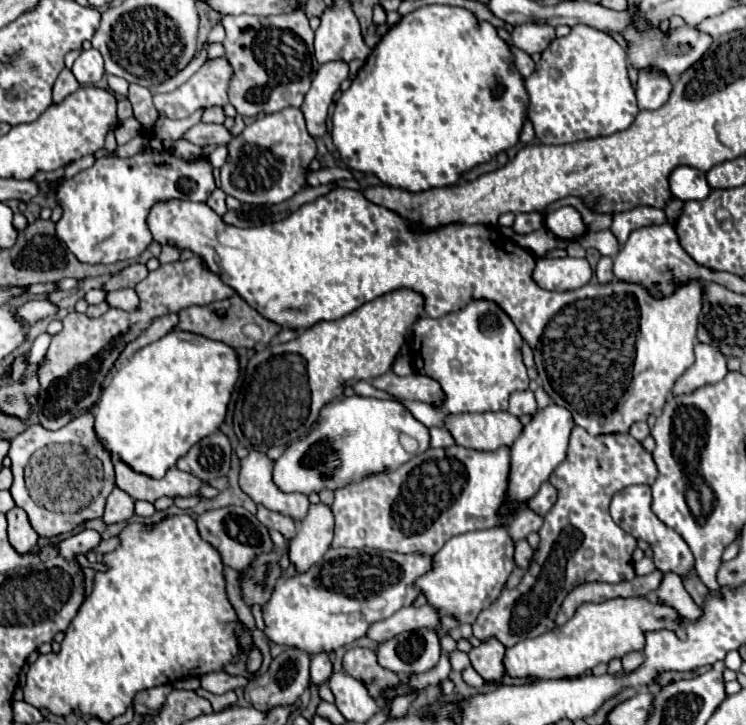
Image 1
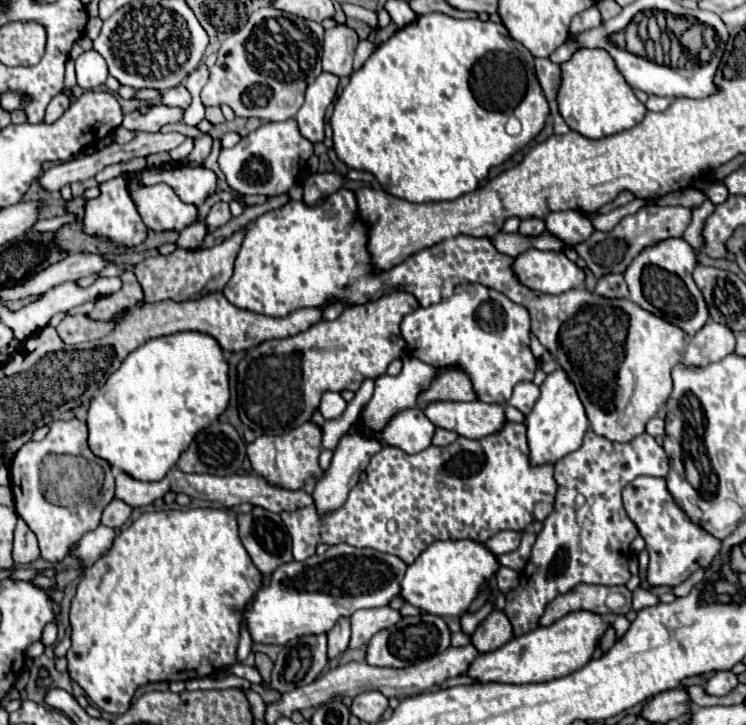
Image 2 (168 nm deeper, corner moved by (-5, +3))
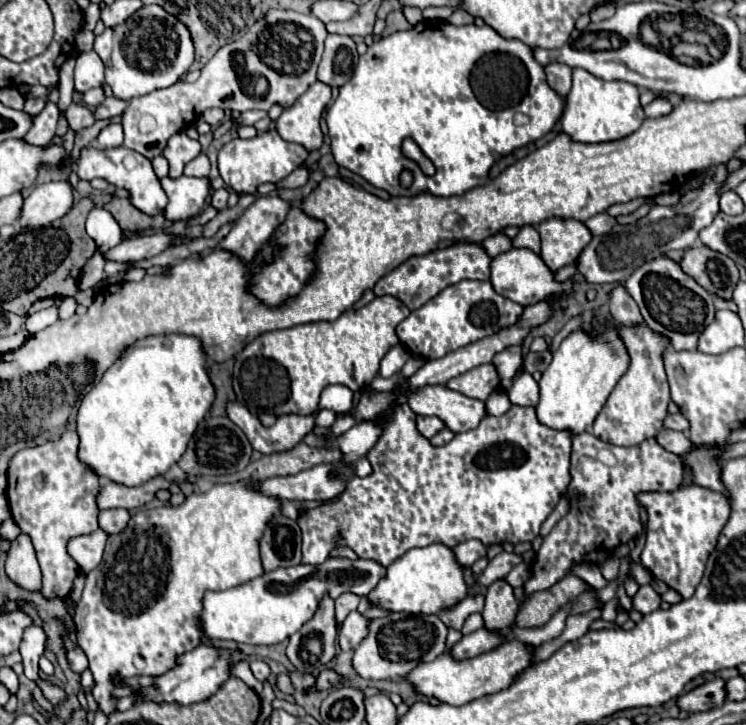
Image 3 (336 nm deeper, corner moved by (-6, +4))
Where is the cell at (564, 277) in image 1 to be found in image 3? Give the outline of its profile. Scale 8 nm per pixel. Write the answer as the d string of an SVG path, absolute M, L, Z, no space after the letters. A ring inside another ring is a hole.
M510 249L506 253L500 253L498 257L494 257L492 265L492 275L490 275L490 283L494 285L496 293L528 307L528 305L536 305L540 301L546 301L552 295L560 295L572 289L572 279L566 281L556 281L554 271L544 263L544 259L530 251L530 249Z

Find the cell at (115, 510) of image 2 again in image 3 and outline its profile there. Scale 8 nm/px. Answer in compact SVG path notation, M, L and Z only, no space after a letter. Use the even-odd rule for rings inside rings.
M104 509L98 515L98 523L106 533L120 533L126 523L128 523L130 515L126 509Z

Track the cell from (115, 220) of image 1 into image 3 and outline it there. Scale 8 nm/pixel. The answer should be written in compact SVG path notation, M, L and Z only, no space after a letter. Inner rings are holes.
M164 177L164 191L170 199L166 209L166 217L172 221L184 221L204 211L206 199L210 195L210 179L208 177L186 177L178 179Z

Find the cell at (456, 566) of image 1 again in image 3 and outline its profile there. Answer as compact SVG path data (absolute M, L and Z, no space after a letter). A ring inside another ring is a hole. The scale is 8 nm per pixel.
M426 545L410 549L394 565L388 567L386 581L378 583L378 589L370 593L370 601L388 611L404 613L440 613L454 607L468 595L468 583L464 579L464 567L458 563L454 551L446 545Z

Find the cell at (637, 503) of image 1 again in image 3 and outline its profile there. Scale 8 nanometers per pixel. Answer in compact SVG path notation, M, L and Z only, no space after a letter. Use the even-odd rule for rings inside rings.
M696 485L670 493L644 491L638 493L638 503L648 513L646 545L640 555L642 565L684 599L692 597L698 581L702 579L708 555L716 547L718 535L730 517L730 503L720 493Z

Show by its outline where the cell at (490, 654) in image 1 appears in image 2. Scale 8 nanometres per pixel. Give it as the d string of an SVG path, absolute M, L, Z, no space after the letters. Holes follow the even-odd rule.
M493 608L491 614L471 634L471 642L479 652L491 652L513 638L513 628L505 612Z

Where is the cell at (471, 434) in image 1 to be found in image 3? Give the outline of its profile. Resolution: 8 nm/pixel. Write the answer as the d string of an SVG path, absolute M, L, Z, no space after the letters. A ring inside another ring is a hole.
M444 385L412 391L408 397L408 405L416 415L434 415L442 419L444 425L454 433L476 429L488 415L482 401L446 389Z

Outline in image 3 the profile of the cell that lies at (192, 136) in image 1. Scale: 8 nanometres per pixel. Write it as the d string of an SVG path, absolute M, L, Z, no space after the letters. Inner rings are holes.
M200 153L196 159L192 159L190 163L184 165L184 175L192 175L192 177L206 177L210 173L210 161L204 153Z

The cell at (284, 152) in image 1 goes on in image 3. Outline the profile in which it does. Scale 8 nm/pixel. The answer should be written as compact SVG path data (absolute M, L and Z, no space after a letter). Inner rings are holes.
M270 127L268 131L258 133L252 139L232 139L230 143L226 143L218 153L218 169L224 183L232 187L236 193L254 193L256 187L260 185L257 192L265 196L276 190L275 184L272 183L286 179L296 167L300 167L306 161L306 157L308 157L306 147L284 141L278 135L276 127Z

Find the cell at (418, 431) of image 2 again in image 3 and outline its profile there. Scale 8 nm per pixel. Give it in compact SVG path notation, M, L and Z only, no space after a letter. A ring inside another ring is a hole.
M418 415L416 417L416 427L418 427L422 437L430 439L432 435L436 435L444 427L444 423L438 417L422 417L422 415Z

